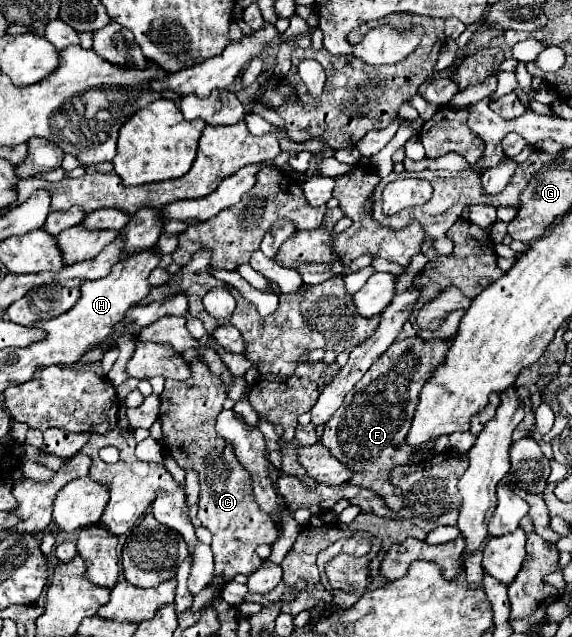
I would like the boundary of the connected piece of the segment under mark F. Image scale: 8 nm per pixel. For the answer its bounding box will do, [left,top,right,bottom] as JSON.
[321,335,445,513]

